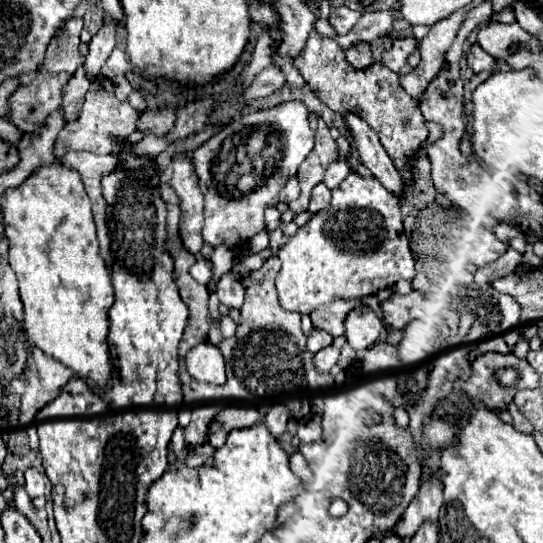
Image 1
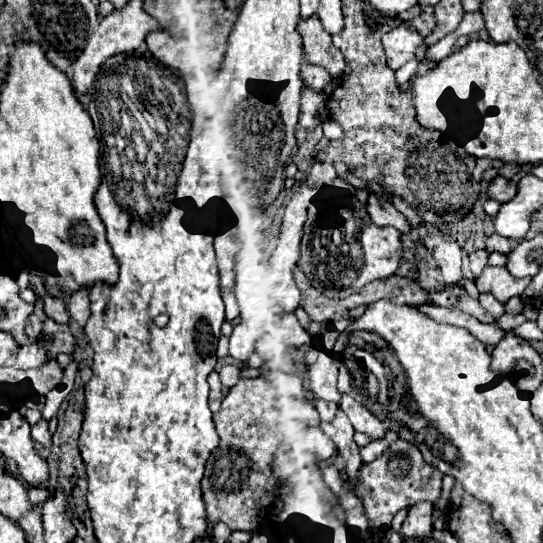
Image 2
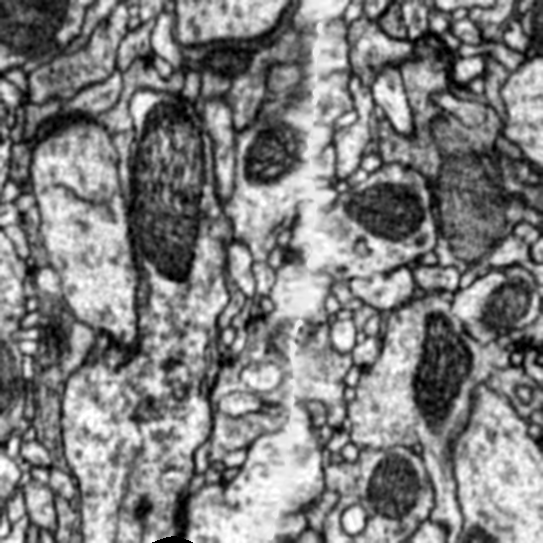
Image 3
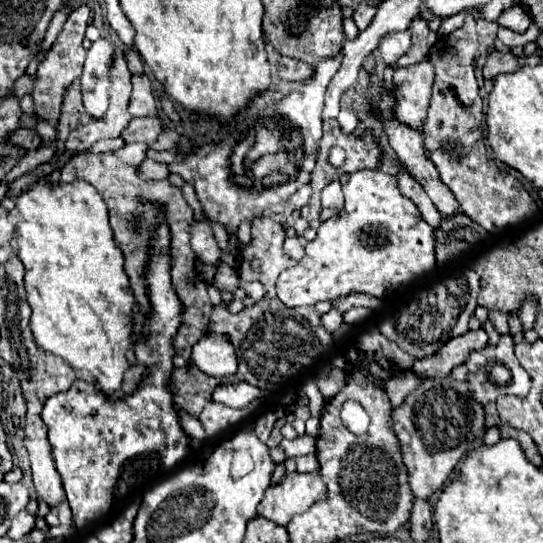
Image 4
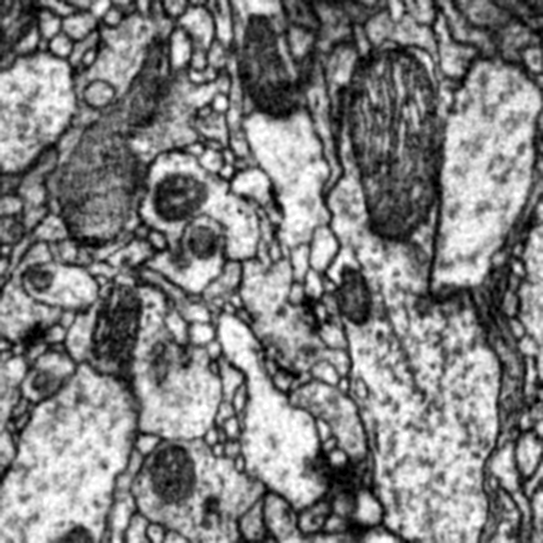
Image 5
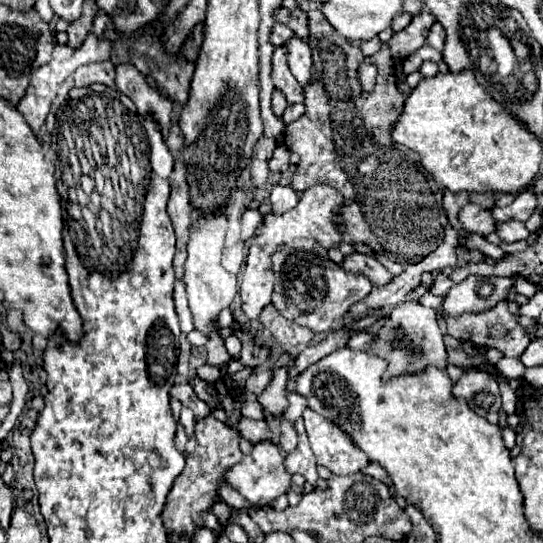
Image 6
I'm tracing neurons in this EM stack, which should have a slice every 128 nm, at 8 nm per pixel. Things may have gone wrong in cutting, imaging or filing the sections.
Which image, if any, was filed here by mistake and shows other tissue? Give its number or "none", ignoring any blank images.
none

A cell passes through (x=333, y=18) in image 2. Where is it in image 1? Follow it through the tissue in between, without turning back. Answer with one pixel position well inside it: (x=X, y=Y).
(x=372, y=152)

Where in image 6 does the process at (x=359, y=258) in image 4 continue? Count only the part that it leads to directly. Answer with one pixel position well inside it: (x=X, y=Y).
(x=316, y=216)

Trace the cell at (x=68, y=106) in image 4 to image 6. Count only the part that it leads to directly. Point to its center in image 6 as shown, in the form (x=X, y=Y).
(x=78, y=29)

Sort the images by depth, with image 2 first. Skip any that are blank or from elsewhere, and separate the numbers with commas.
2, 6, 5, 3, 1, 4

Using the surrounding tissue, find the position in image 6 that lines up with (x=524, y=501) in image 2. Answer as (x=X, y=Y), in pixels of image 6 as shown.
(x=490, y=534)

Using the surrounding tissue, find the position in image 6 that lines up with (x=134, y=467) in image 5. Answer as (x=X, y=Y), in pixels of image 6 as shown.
(x=398, y=492)

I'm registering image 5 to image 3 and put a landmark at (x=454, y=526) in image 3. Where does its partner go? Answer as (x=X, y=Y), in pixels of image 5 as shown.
(x=113, y=511)

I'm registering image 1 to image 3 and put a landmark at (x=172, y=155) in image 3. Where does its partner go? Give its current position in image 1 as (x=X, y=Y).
(x=136, y=177)

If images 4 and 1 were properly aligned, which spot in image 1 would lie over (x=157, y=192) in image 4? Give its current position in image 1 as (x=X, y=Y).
(x=147, y=196)

